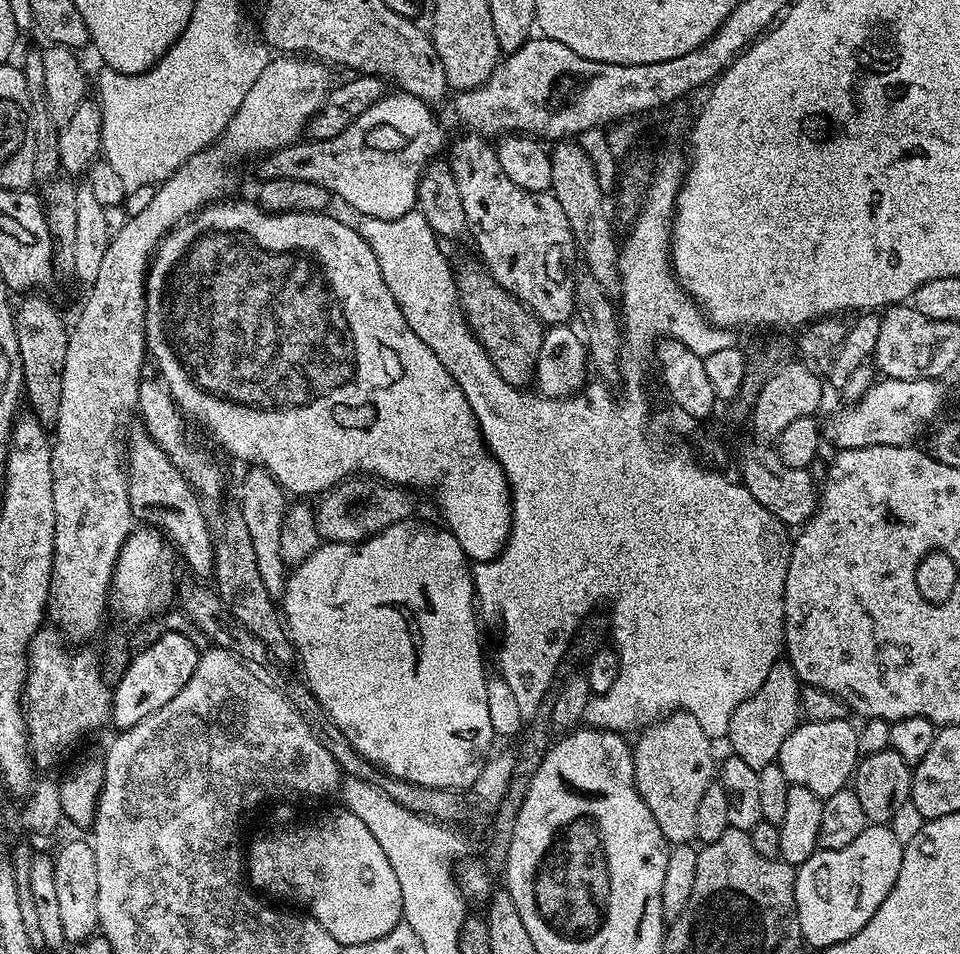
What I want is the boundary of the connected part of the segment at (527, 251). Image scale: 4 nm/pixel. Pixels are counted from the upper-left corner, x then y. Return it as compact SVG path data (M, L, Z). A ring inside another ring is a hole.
M468 134L465 140L458 141L452 148L450 163L458 182L458 194L462 194L462 210L466 210L471 231L476 231L476 244L484 259L481 260L483 267L545 325L560 326L568 319L571 321L576 311L574 284L556 268L563 266L564 255L568 252L568 244L570 248L573 243L573 238L566 214L562 206L558 206L558 198L551 191L527 192L522 190L522 186L510 182L502 170L502 162L498 162L495 147L479 134Z

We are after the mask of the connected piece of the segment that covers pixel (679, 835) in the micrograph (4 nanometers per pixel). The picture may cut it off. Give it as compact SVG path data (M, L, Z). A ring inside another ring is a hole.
M673 712L665 715L655 726L648 726L639 733L641 734L632 744L632 761L634 762L634 778L636 779L636 789L638 794L646 802L646 806L650 806L650 814L654 814L654 822L658 822L658 826L662 830L662 834L668 839L669 845L673 844L692 844L696 840L697 820L694 818L698 815L698 805L702 802L702 794L706 794L706 786L710 786L714 782L714 764L712 768L712 744L713 741L706 734L706 730L702 730L702 726L698 722L696 716L691 716L689 712Z

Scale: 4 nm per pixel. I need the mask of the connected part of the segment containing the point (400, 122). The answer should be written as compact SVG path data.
M393 91L391 94L385 94L381 100L374 102L374 106L370 106L370 110L366 110L362 114L358 114L358 118L354 122L350 122L350 126L346 126L346 130L342 130L342 134L338 134L329 140L313 140L309 139L308 144L305 142L297 142L287 144L284 148L278 149L277 152L267 153L255 161L257 181L263 182L266 180L301 180L302 182L310 182L317 184L326 189L333 197L336 196L340 200L345 200L350 207L356 212L361 212L361 217L367 218L402 218L402 214L413 211L416 208L416 195L420 189L420 181L424 179L424 173L429 164L437 159L436 156L444 148L444 128L436 121L436 116L431 112L429 101L420 100L417 96L412 96L409 92Z

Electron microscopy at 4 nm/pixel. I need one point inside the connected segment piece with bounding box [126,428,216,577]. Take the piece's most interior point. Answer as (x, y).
(160, 497)

